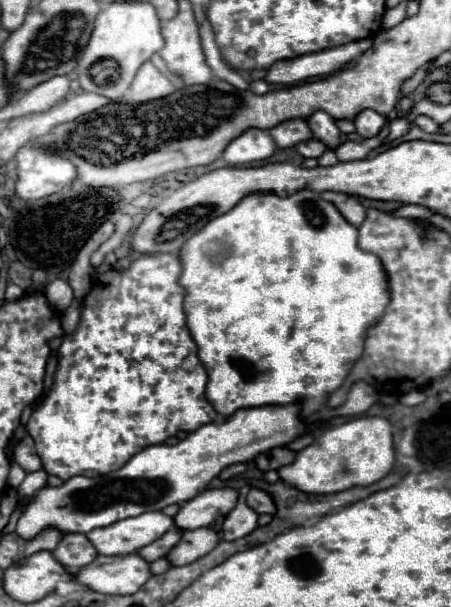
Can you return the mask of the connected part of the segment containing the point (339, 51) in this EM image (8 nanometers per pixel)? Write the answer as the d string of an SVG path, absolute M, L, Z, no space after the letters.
M360 39L358 43L348 43L342 47L334 47L330 51L300 55L298 59L278 61L266 71L266 81L272 85L294 85L310 77L324 77L346 63L350 63L356 55L364 53L372 47L372 39Z

